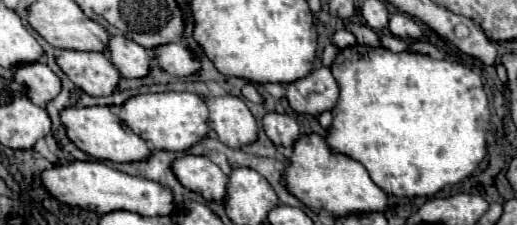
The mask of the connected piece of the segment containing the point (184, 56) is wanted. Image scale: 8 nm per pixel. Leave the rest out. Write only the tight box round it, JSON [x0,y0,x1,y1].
[151,42,199,76]

